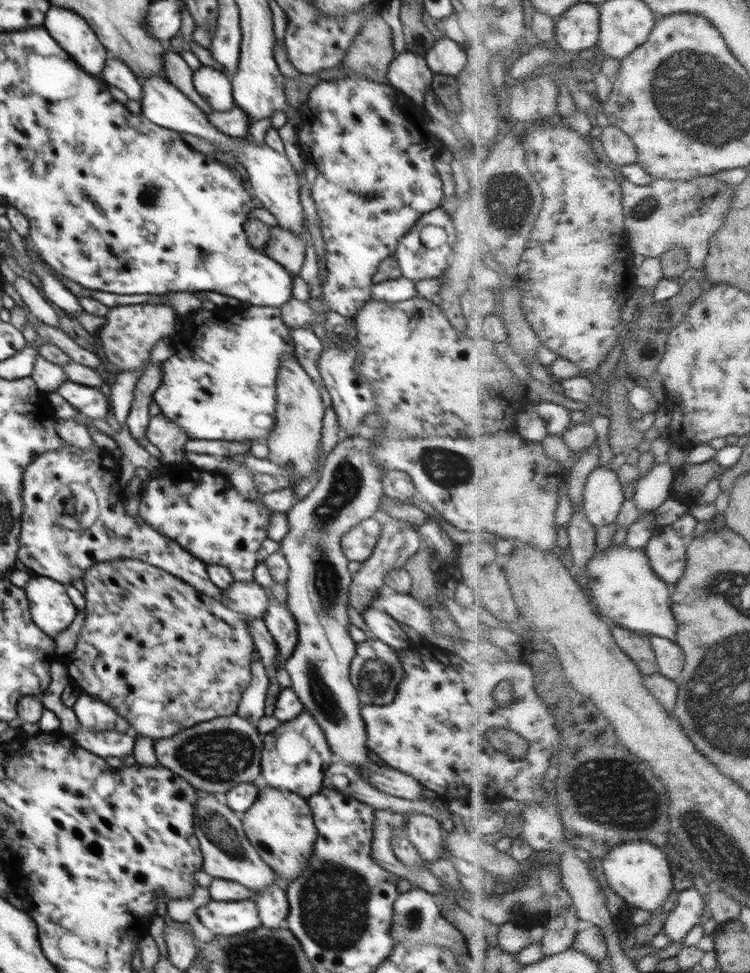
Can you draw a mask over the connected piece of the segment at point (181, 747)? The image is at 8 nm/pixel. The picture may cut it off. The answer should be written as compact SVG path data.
M236 714L198 723L170 738L157 739L154 744L154 753L161 766L208 793L225 793L242 782L261 782L262 750L257 727Z

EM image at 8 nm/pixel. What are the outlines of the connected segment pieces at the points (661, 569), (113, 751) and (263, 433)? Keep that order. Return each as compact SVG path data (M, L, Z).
M668 525L657 530L650 540L647 552L656 572L664 578L672 590L678 588L678 582L686 574L688 568L689 540Z
M78 722L78 729L75 734L68 735L81 748L88 752L106 759L108 756L123 757L132 755L135 746L135 734L115 732L114 730L93 731L90 727L84 727Z
M251 305L250 308L243 312L237 312L234 316L230 316L228 320L217 320L213 313L208 313L203 310L190 312L188 316L184 316L181 322L186 322L184 328L178 331L172 337L172 348L175 354L170 356L163 362L163 380L160 380L160 386L153 393L153 402L156 403L162 413L174 421L174 423L180 425L190 439L208 439L208 440L222 440L232 442L264 442L270 432L274 430L276 426L276 413L275 408L277 405L277 397L275 392L276 379L278 378L278 369L280 369L280 359L287 356L287 354L293 354L294 342L290 337L290 328L286 327L280 319L280 308L278 307L259 307Z

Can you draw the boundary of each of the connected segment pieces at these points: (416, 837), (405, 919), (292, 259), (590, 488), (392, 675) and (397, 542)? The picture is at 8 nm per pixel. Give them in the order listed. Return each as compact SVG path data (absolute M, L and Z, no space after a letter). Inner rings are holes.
M410 814L406 822L402 824L406 829L408 839L412 841L414 848L420 854L420 858L426 864L440 860L444 854L442 846L442 833L445 831L440 828L438 819L426 814Z
M413 887L406 893L400 893L394 902L394 918L390 935L396 943L436 943L450 948L451 942L456 942L456 936L463 934L454 925L451 925L440 913L435 902L435 896L420 887Z
M281 225L272 226L263 252L290 275L296 276L305 261L305 241Z
M603 466L592 472L586 486L584 510L595 528L614 524L626 502L626 490L618 478L618 471Z
M366 639L356 644L356 653L350 664L349 675L352 685L358 691L360 704L364 706L390 704L396 696L398 684L404 680L406 673L395 649L380 639Z
M397 518L382 524L381 536L376 544L376 548L365 560L364 565L352 575L352 582L350 587L348 587L349 595L352 596L352 600L349 603L350 606L358 606L362 610L362 608L368 609L374 605L374 598L382 590L382 586L385 585L384 580L388 572L406 566L408 558L419 551L420 536L417 534L416 528L417 526L411 524L411 522L398 520Z

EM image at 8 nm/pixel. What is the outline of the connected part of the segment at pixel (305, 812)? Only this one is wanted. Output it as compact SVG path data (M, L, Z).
M261 783L258 797L252 807L241 815L241 823L249 842L268 867L277 873L283 887L288 886L290 881L295 880L305 870L314 851L317 828L311 807L302 796Z

